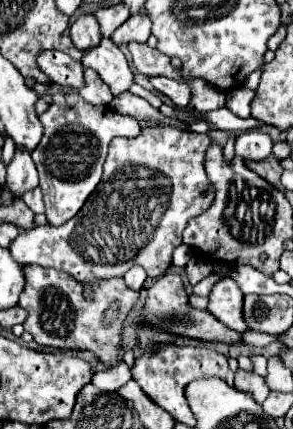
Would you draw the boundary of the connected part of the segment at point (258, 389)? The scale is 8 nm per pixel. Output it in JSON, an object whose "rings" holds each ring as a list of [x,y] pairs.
{"rings":[[[242,368],[236,370],[236,382],[234,382],[234,386],[240,388],[240,390],[252,392],[252,396],[256,398],[256,402],[264,402],[266,396],[270,394],[264,378],[255,372],[242,370]]]}

